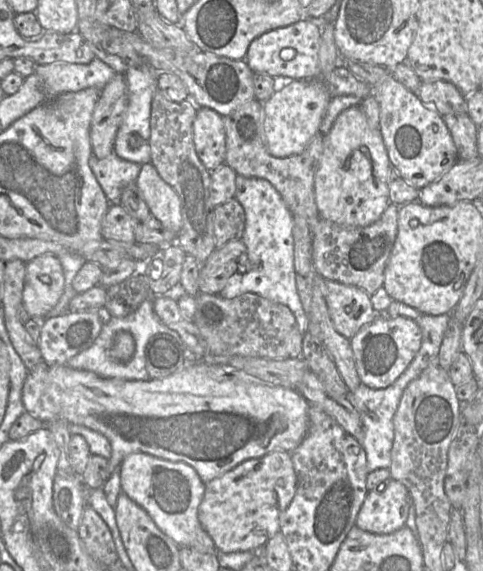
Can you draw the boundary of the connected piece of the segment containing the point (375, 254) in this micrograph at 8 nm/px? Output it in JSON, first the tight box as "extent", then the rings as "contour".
{"extent":[312,203,399,295],"contour":[[[390,203],[380,219],[366,227],[345,227],[321,217],[312,231],[312,260],[317,275],[373,295],[384,285],[385,269],[398,234],[399,207]]]}

